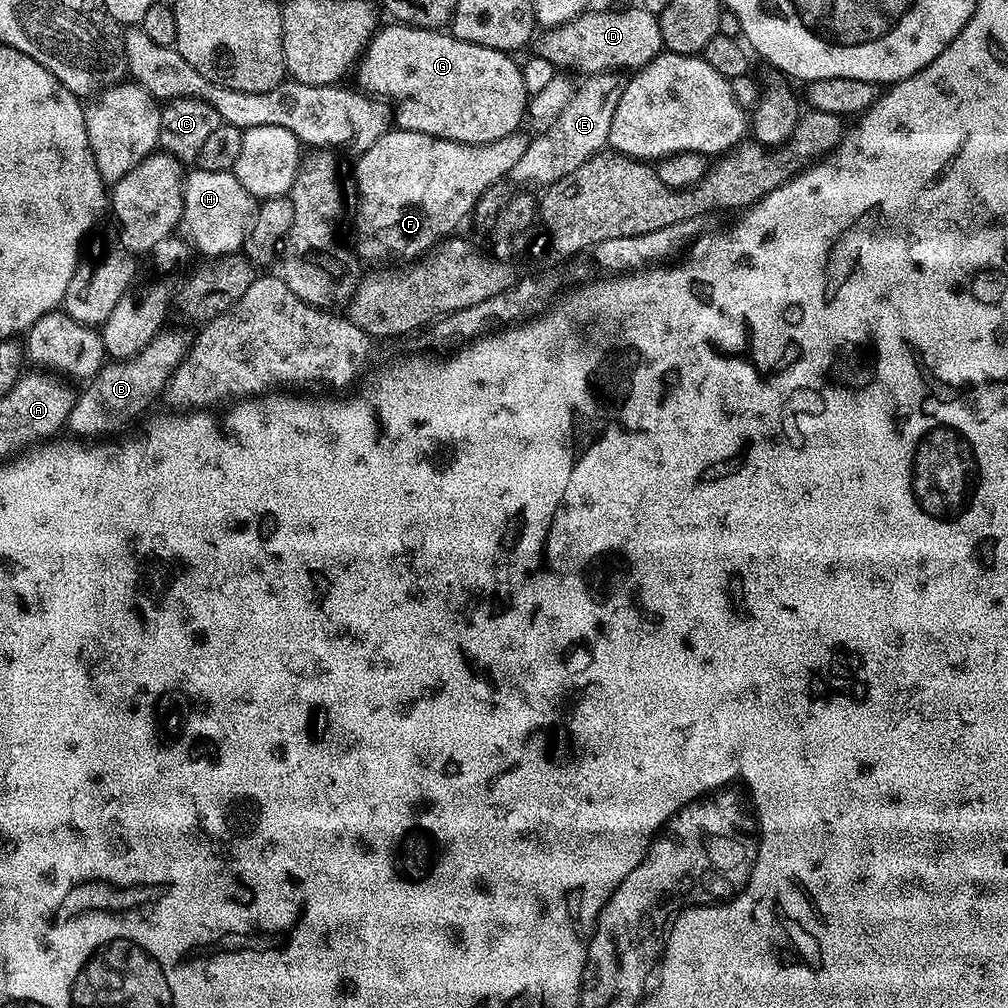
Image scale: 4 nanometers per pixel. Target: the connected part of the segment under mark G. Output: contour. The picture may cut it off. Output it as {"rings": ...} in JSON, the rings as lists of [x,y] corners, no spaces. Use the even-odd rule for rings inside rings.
{"rings":[[[399,22],[389,25],[389,28],[382,29],[380,33],[377,31],[371,37],[359,68],[364,75],[363,87],[369,93],[382,98],[390,96],[400,103],[400,109],[394,112],[394,120],[399,127],[454,142],[479,145],[506,138],[521,127],[520,123],[526,120],[530,97],[522,78],[522,67],[512,61],[515,59],[509,53],[462,42],[444,30],[414,28]]]}

